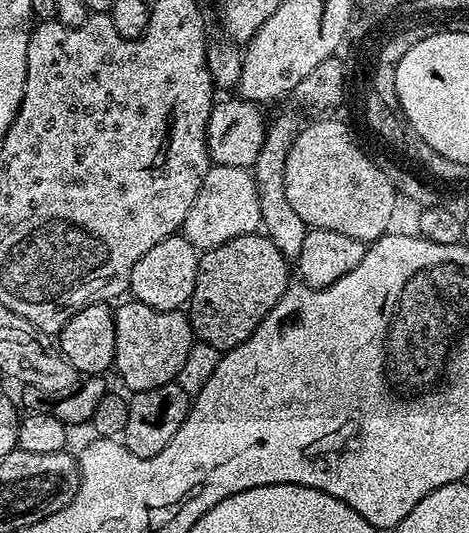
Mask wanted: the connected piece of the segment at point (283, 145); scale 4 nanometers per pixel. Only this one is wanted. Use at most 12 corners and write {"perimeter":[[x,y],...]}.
{"perimeter":[[268,122],[252,168],[262,228],[289,261],[308,226],[285,195],[284,169],[299,122]]}

